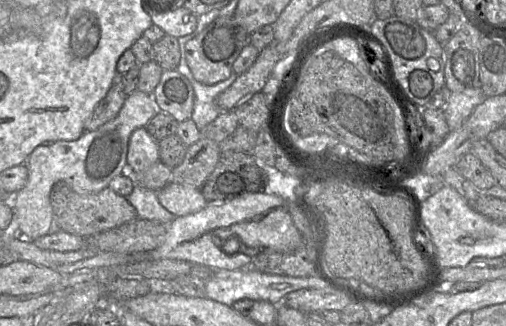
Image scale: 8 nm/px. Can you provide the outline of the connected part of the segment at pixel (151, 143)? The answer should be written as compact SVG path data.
M145 127L134 130L129 138L127 171L133 178L159 161L159 147Z

